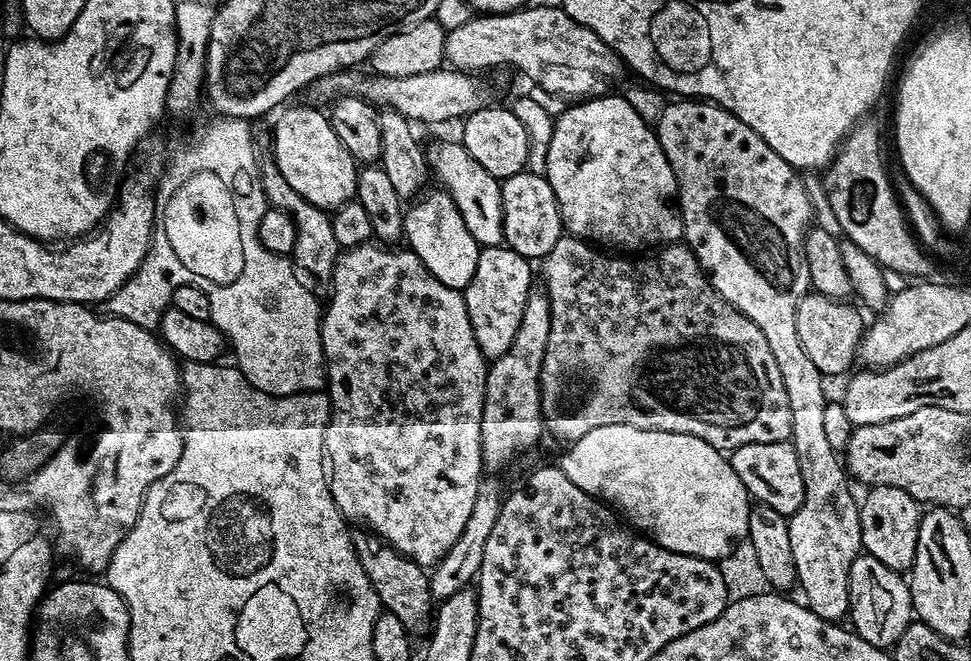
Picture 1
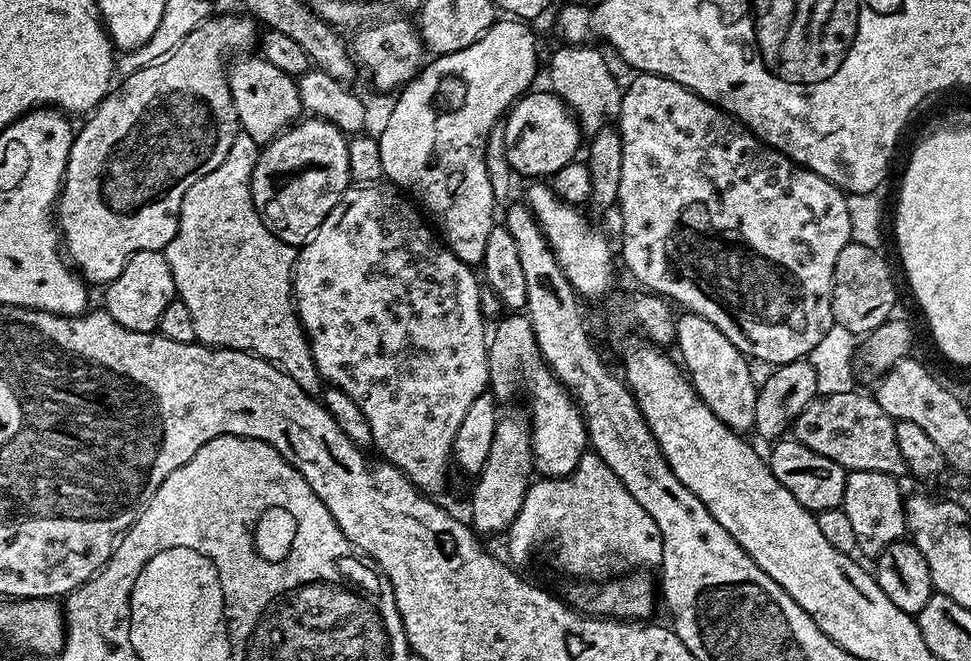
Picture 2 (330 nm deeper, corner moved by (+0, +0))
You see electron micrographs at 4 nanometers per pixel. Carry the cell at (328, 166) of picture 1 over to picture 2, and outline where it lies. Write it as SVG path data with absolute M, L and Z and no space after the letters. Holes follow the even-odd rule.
M244 54L231 61L228 69L228 85L230 86L230 94L234 98L234 106L240 119L242 131L250 134L250 138L254 138L256 144L263 146L269 144L279 133L285 131L289 126L295 125L301 119L302 105L298 86L293 77L278 70L278 66L270 66L270 62L266 62L259 54L248 55L252 54Z

